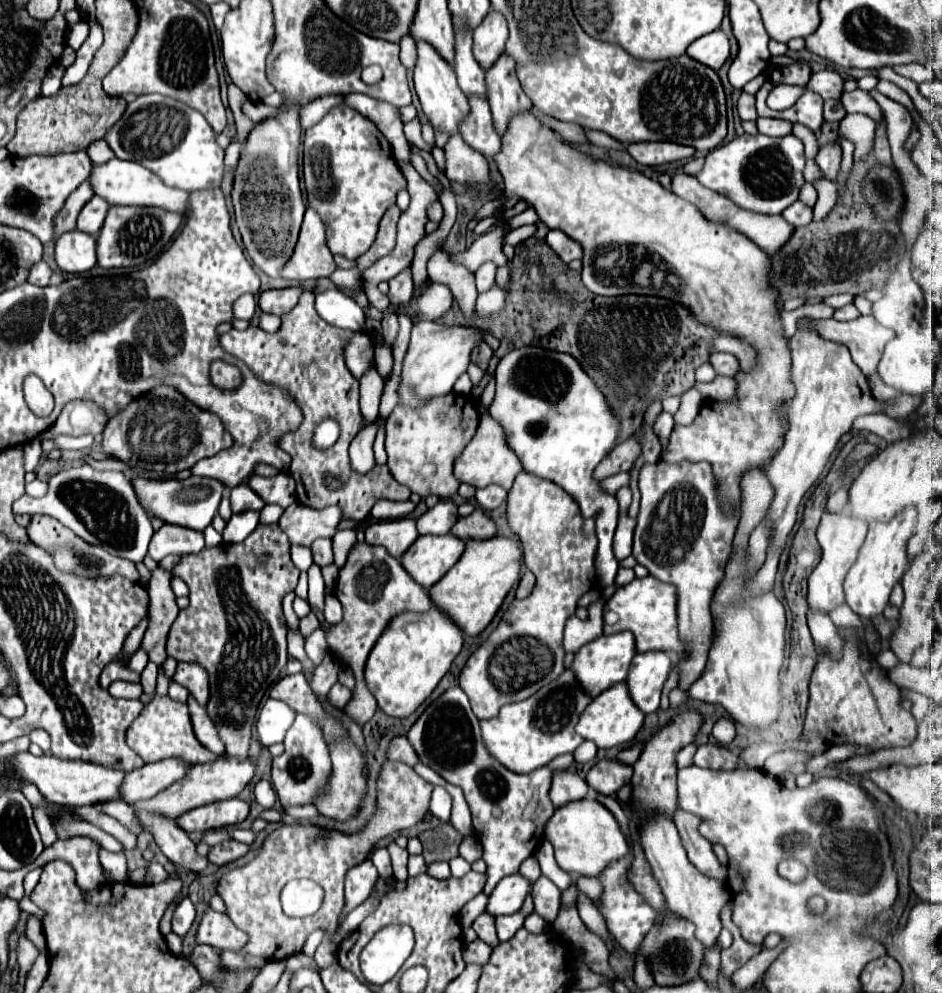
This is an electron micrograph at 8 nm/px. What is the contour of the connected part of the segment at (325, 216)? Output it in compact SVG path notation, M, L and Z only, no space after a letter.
M347 104L335 106L333 110L329 110L323 116L323 120L319 124L305 130L303 182L305 182L305 190L307 190L309 208L313 208L325 224L327 246L329 246L331 254L341 254L349 260L359 258L361 254L365 254L371 248L371 244L375 242L375 236L377 236L381 216L385 214L385 210L389 206L395 204L397 192L407 188L407 180L393 158L391 144L387 142L387 138L379 132L379 128L371 120L367 120L363 114L359 114L357 110L353 110Z

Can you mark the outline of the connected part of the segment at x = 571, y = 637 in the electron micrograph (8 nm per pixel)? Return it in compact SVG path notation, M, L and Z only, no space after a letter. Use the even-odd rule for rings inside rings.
M601 604L587 606L589 618L587 620L569 620L565 626L565 640L563 648L567 652L577 652L581 646L589 644L591 640L603 634L603 618L601 618Z

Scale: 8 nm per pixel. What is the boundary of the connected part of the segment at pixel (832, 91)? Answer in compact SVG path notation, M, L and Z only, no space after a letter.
M821 70L815 72L809 80L809 88L817 92L823 100L839 100L843 96L843 78L835 70Z

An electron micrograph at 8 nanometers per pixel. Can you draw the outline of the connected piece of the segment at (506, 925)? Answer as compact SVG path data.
M530 894L523 903L523 910L517 912L517 914L511 914L511 916L497 916L497 934L499 934L499 940L501 942L507 942L509 938L515 936L515 932L519 928L523 928L523 920L529 916L529 910L533 910L533 899Z

